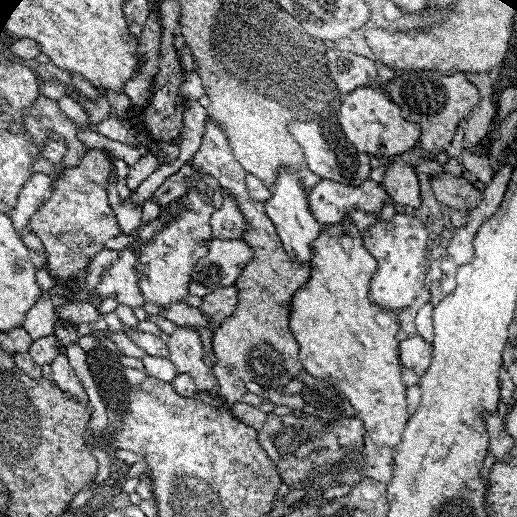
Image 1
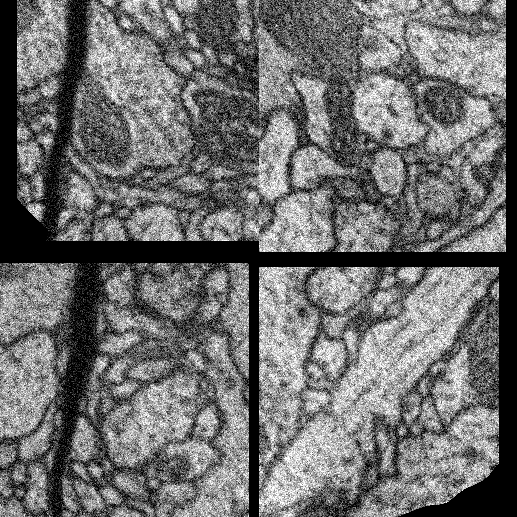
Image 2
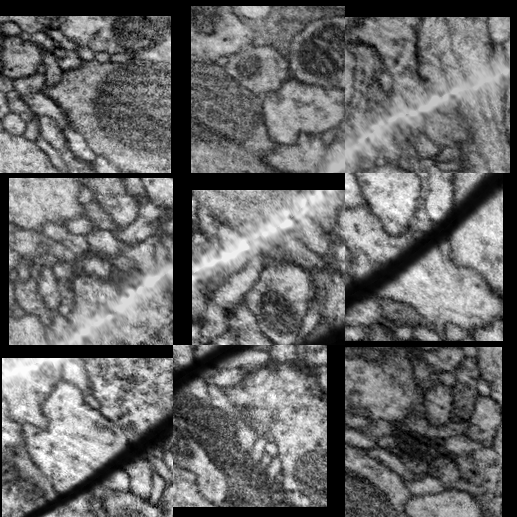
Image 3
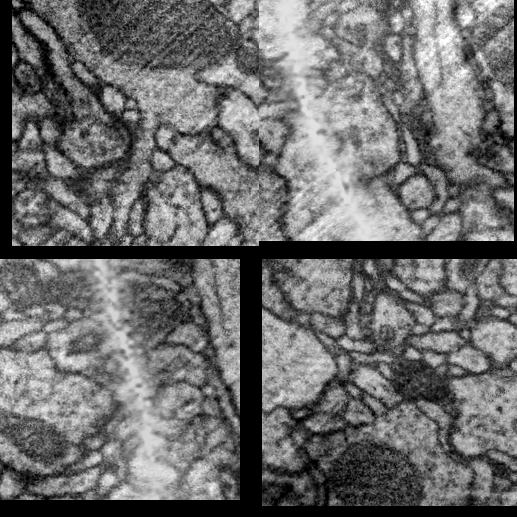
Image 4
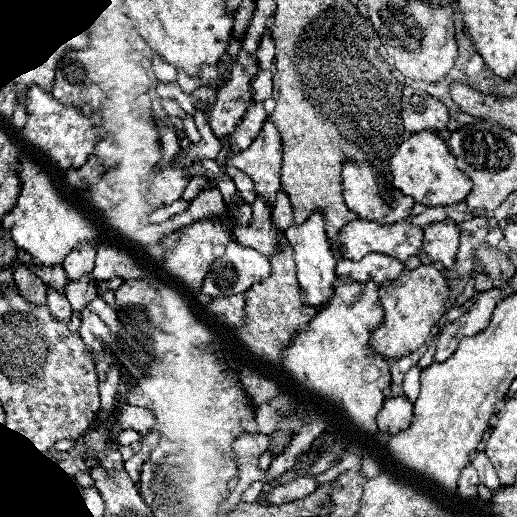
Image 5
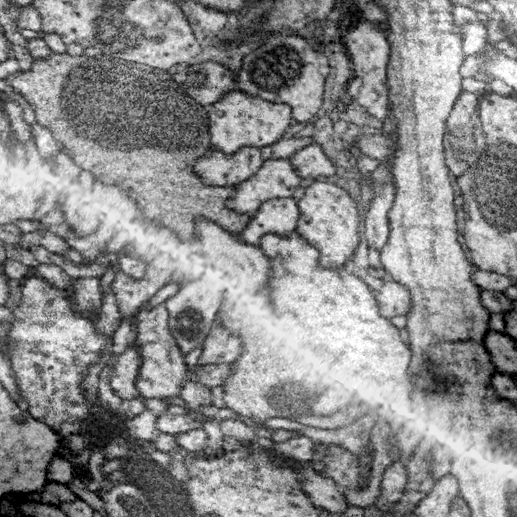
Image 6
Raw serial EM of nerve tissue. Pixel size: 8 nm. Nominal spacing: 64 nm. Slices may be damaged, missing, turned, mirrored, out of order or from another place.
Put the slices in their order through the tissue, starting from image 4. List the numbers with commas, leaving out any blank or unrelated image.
4, 2, 1, 5, 6, 3

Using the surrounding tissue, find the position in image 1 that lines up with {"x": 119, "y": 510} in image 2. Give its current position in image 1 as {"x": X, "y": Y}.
{"x": 169, "y": 338}

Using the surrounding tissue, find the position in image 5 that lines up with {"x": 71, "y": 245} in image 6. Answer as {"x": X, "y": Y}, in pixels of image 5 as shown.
{"x": 203, "y": 129}

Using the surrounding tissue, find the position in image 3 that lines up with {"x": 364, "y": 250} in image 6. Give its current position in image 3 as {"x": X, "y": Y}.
{"x": 426, "y": 216}

